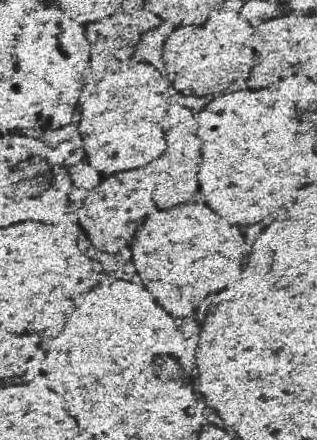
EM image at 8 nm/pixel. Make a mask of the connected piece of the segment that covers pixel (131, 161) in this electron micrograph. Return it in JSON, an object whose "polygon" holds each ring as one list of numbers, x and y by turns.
{"polygon":[[133,61,119,73,105,75,97,91,87,99,81,117,85,155,93,169,111,175,123,169,145,167,167,149,163,119,169,109,169,91,161,73,151,63]]}

